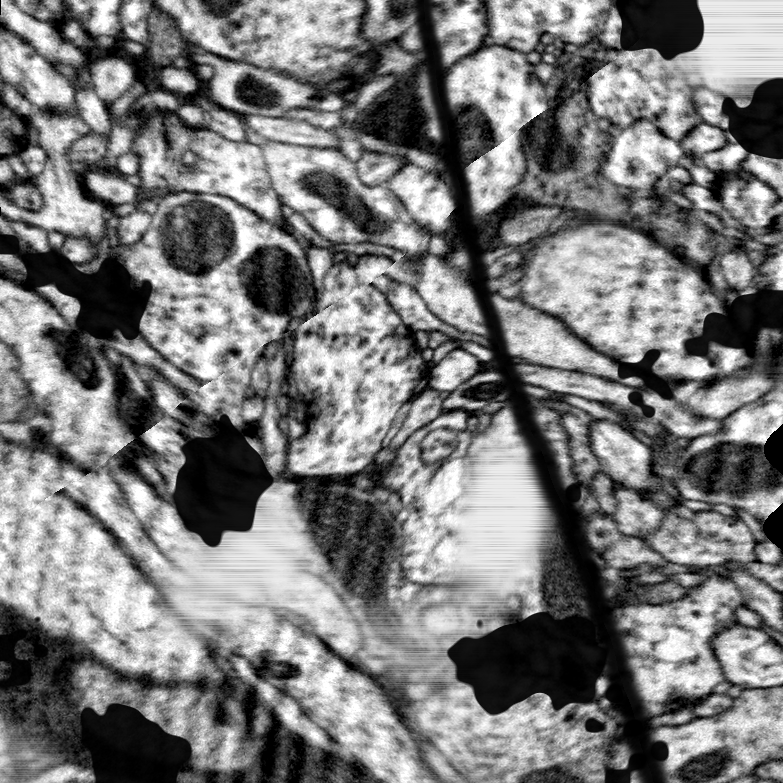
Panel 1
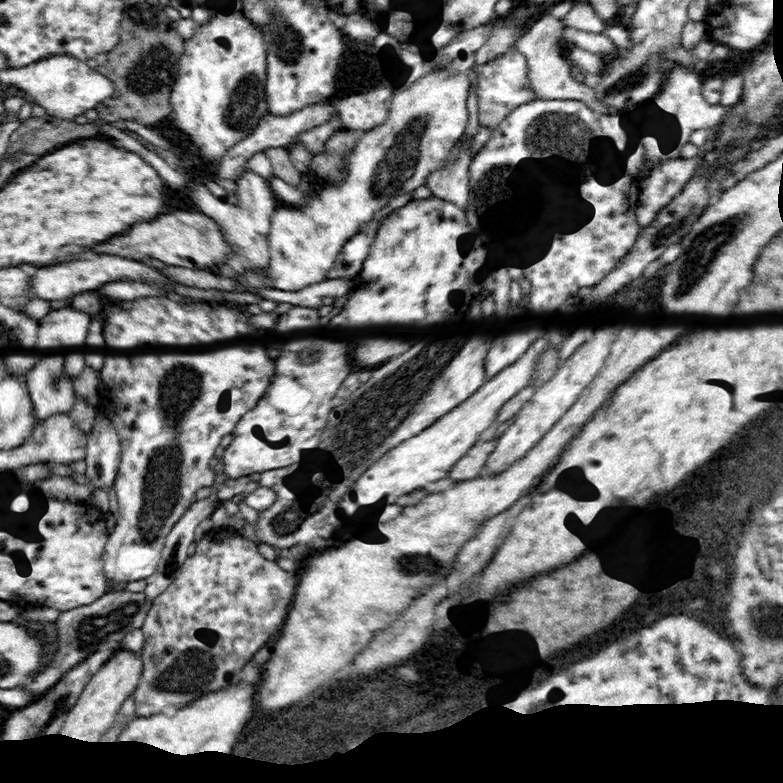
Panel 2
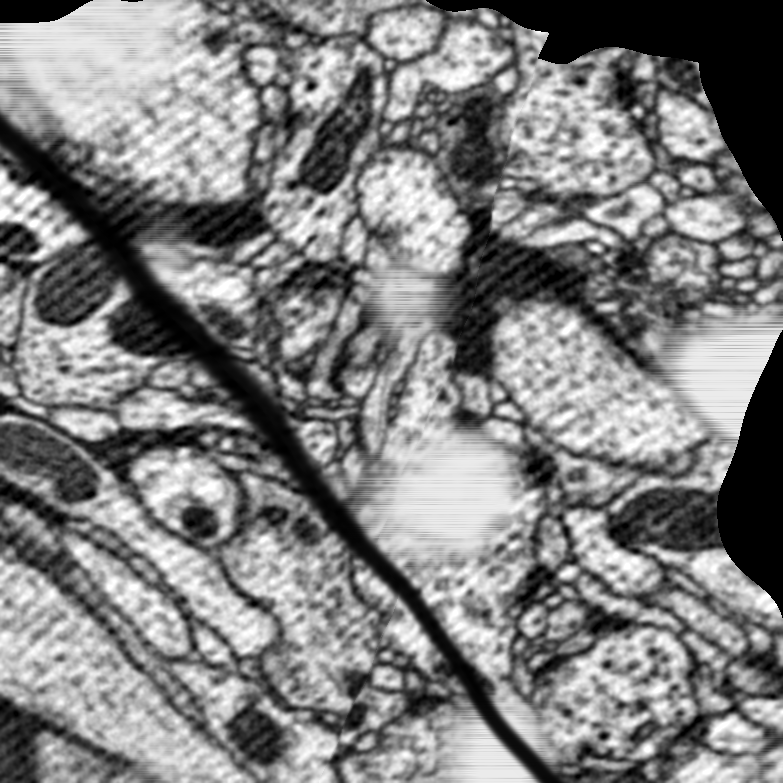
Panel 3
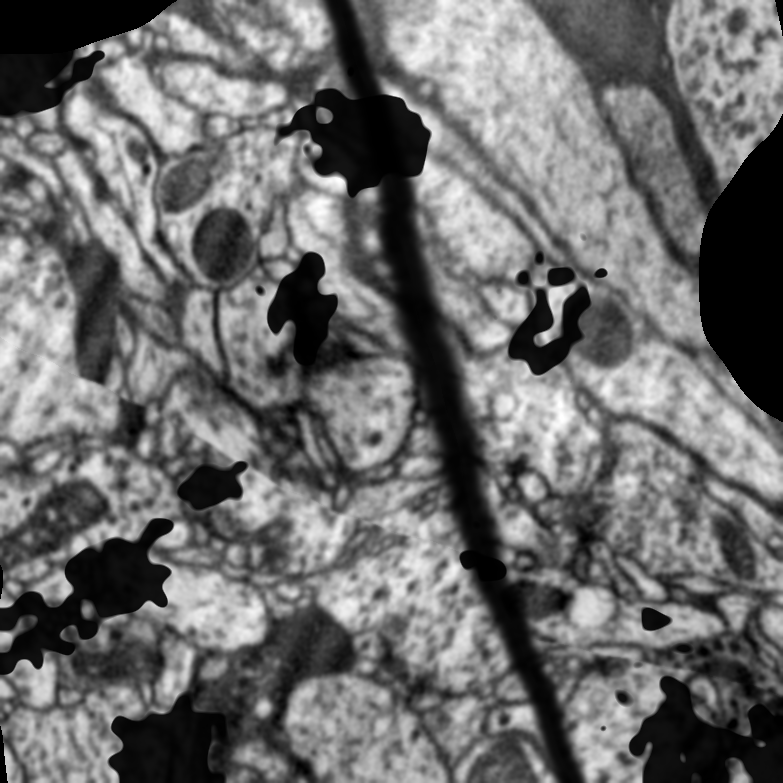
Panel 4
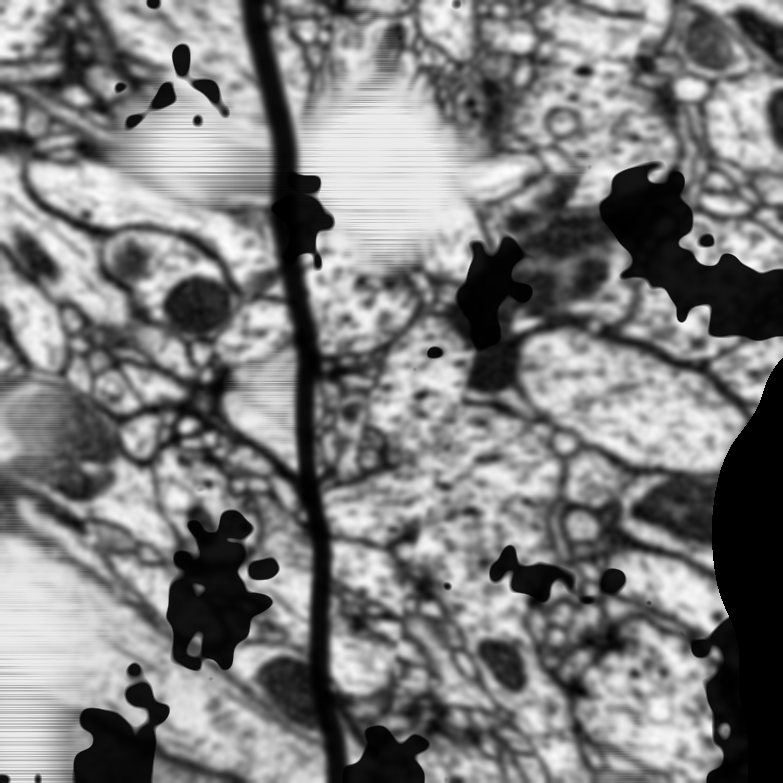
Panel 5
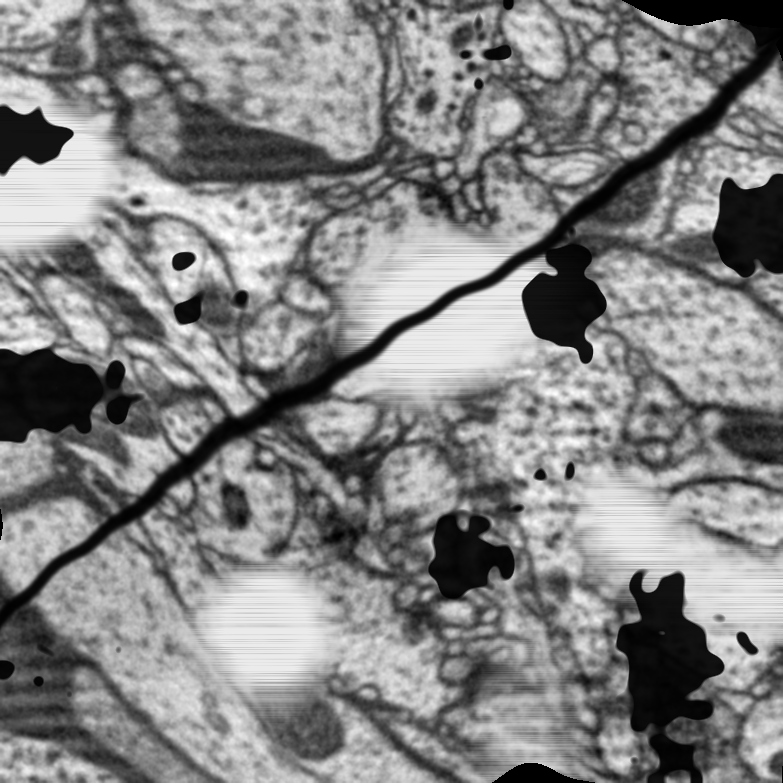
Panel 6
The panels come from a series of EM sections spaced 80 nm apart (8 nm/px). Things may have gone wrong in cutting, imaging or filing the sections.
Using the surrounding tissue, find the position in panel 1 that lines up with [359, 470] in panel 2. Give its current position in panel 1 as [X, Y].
[349, 599]

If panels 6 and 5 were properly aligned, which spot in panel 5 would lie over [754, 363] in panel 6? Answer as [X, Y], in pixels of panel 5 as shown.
[700, 439]

